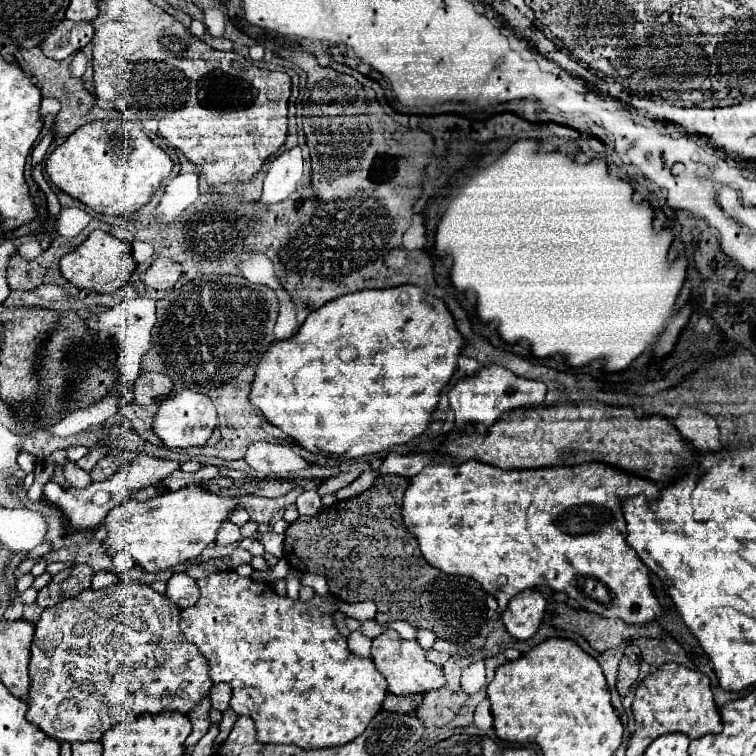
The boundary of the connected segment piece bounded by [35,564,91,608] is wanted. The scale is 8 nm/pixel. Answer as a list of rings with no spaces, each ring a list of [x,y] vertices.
[[[77,564],[73,568],[65,568],[59,574],[55,574],[49,580],[49,584],[39,590],[35,602],[41,608],[49,608],[49,606],[55,606],[57,602],[61,602],[65,598],[73,598],[73,596],[81,594],[81,590],[87,590],[89,586],[91,586],[89,566]]]

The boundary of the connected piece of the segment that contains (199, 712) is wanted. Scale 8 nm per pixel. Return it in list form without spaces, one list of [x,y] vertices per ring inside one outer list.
[[[205,698],[199,706],[195,706],[195,708],[187,714],[187,718],[189,718],[191,726],[193,726],[191,734],[189,734],[187,740],[185,740],[185,748],[187,748],[187,750],[191,750],[191,748],[205,736],[205,732],[209,730],[209,726],[211,726],[209,708],[211,708],[211,702]]]

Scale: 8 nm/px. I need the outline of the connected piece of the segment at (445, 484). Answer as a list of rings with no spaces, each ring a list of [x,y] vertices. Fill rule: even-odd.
[[[467,460],[463,464],[451,466],[451,464],[429,464],[425,466],[417,476],[411,478],[409,488],[405,490],[405,500],[403,500],[403,520],[405,526],[417,536],[421,554],[425,556],[431,566],[437,566],[445,574],[461,574],[477,580],[485,592],[495,596],[499,608],[495,616],[501,616],[503,610],[507,608],[509,600],[517,596],[519,592],[527,588],[539,588],[539,586],[549,586],[551,590],[565,592],[569,598],[577,600],[585,610],[601,614],[605,618],[621,618],[623,622],[629,624],[639,624],[645,626],[661,616],[661,606],[653,594],[651,588],[651,578],[649,578],[649,568],[637,558],[635,550],[629,548],[627,544],[627,530],[625,530],[625,518],[623,518],[623,498],[629,496],[639,496],[645,494],[647,500],[657,500],[661,488],[655,482],[649,482],[641,476],[627,474],[623,470],[617,470],[613,466],[605,466],[603,462],[589,462],[589,464],[579,464],[579,466],[547,466],[547,468],[529,468],[529,470],[503,470],[491,464],[481,464],[477,460]]]

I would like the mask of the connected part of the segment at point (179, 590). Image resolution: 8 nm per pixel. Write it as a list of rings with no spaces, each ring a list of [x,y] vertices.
[[[185,572],[173,574],[167,582],[167,594],[169,600],[177,604],[177,608],[189,608],[199,600],[199,588],[193,578],[189,578]]]

